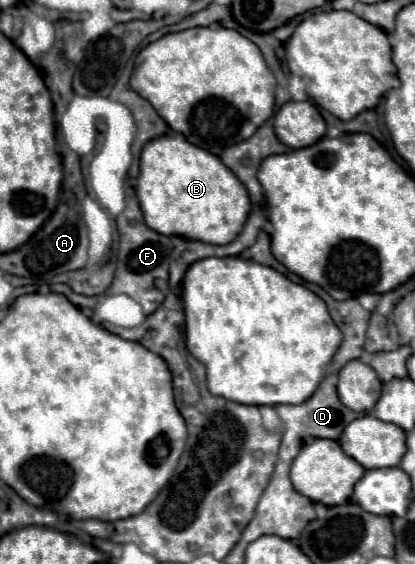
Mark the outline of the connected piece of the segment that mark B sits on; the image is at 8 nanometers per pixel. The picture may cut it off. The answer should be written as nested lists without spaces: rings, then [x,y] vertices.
[[[161,135],[143,147],[135,193],[149,229],[213,245],[231,243],[251,209],[247,189],[231,169],[213,153],[185,141],[183,135]]]

